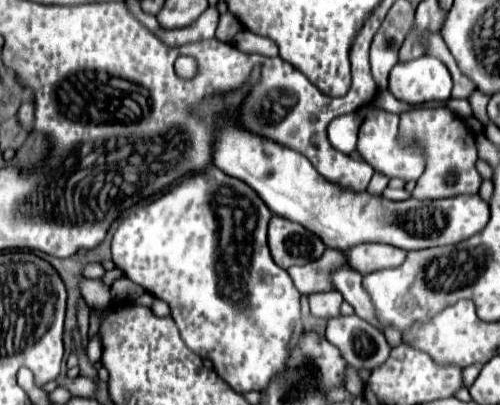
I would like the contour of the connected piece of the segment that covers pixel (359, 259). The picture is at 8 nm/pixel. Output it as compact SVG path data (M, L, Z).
M359 244L349 250L349 266L363 276L383 268L401 266L407 252L389 244Z

